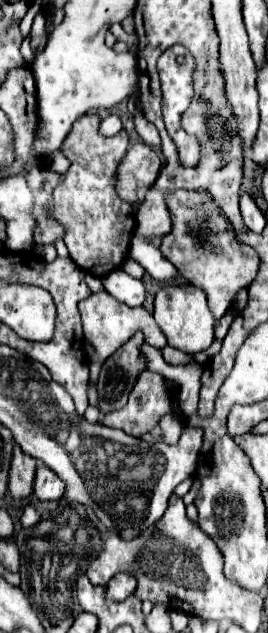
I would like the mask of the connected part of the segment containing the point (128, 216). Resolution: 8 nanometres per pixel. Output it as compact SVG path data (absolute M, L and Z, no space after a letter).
M84 114L80 120L76 120L60 150L70 160L70 168L62 182L54 188L52 216L66 230L70 258L84 272L100 278L124 264L136 226L134 206L128 204L128 200L120 200L116 194L116 172L128 150L128 136L126 132L110 138L102 136L100 116Z

